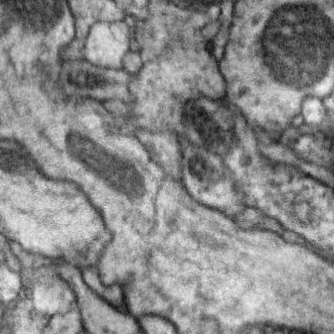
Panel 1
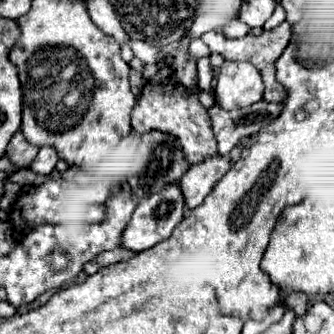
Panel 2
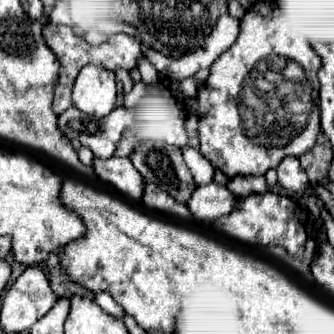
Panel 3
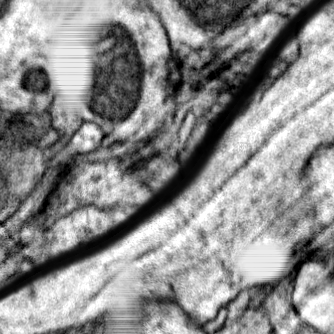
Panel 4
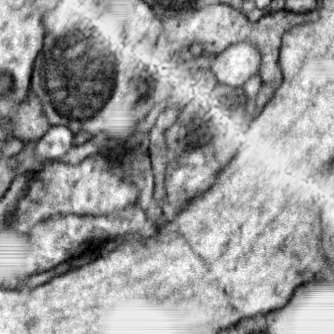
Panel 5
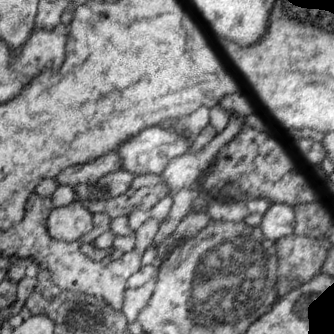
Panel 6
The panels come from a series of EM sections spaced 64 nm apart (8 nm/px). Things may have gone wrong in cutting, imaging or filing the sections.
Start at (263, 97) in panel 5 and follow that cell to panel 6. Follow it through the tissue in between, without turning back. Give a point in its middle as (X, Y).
(47, 186)

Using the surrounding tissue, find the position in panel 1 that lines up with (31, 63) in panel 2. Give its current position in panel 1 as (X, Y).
(323, 20)

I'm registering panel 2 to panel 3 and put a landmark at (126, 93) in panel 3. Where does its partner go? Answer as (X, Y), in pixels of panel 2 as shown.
(204, 83)

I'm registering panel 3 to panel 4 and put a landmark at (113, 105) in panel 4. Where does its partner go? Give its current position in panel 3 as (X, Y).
(266, 134)

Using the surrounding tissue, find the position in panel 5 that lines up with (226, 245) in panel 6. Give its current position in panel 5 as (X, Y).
(96, 107)

